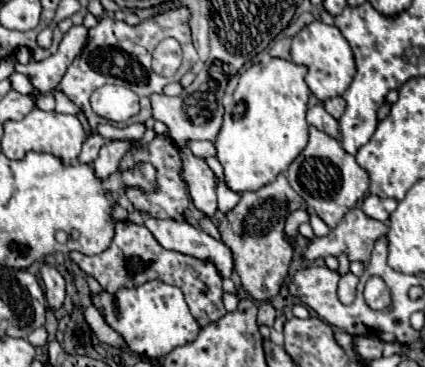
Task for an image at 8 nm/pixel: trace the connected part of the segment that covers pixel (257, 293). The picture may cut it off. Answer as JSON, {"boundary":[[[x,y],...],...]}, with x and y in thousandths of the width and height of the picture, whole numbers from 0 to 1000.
{"boundary":[[[654,480],[649,496],[631,512],[612,512],[607,523],[574,523],[560,561],[532,583],[532,594],[518,610],[522,659],[546,676],[555,741],[565,747],[574,790],[607,823],[626,823],[645,812],[678,747],[678,725],[687,714],[687,698],[696,681],[715,676],[729,654],[715,643],[696,643],[692,665],[673,654],[664,594],[673,594],[692,572],[720,572],[711,540],[692,529],[678,490],[668,480]]]}

